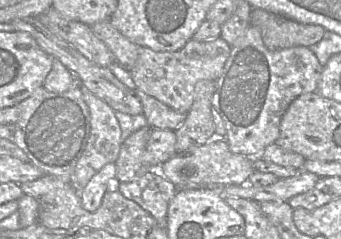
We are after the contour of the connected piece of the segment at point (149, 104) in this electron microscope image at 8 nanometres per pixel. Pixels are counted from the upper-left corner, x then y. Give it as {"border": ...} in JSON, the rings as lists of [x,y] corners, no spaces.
{"border":[[[139,89],[133,93],[139,99],[142,115],[151,129],[176,130],[184,122],[187,113],[175,111]]]}

